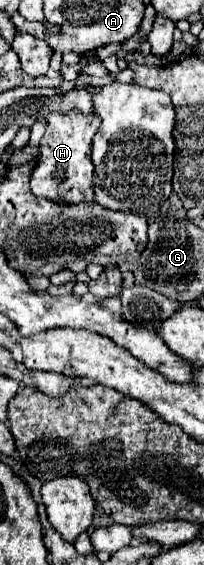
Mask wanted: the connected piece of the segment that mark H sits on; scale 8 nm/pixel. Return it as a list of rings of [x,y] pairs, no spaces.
[[[69,110],[65,114],[61,114],[61,112],[49,112],[47,114],[47,132],[39,144],[41,156],[39,156],[37,168],[33,170],[33,176],[31,176],[31,192],[35,196],[43,196],[43,198],[49,198],[49,200],[61,202],[61,204],[95,204],[91,138],[99,130],[99,124],[101,124],[101,120],[97,118],[97,114],[81,114],[79,110]]]

